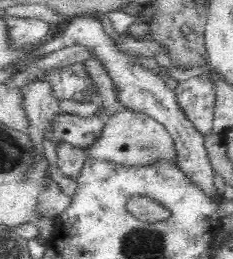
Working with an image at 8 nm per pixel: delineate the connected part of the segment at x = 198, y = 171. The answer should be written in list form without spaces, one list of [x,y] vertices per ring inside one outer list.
[[[91,16],[72,18],[64,33],[59,36],[55,35],[51,41],[42,42],[37,46],[37,51],[33,53],[33,57],[35,57],[33,60],[46,56],[56,49],[73,45],[74,43],[93,48],[93,57],[103,63],[112,79],[114,89],[118,89],[118,100],[125,108],[139,113],[146,113],[167,128],[167,131],[174,139],[177,164],[179,164],[180,169],[183,169],[187,177],[194,183],[197,183],[204,192],[208,194],[217,193],[214,185],[215,171],[207,157],[207,150],[203,146],[203,136],[196,131],[183,111],[179,109],[177,100],[175,99],[175,92],[167,88],[165,81],[163,81],[159,74],[153,73],[153,71],[138,63],[135,57],[123,53],[114,44],[115,41],[103,30],[99,18]]]

